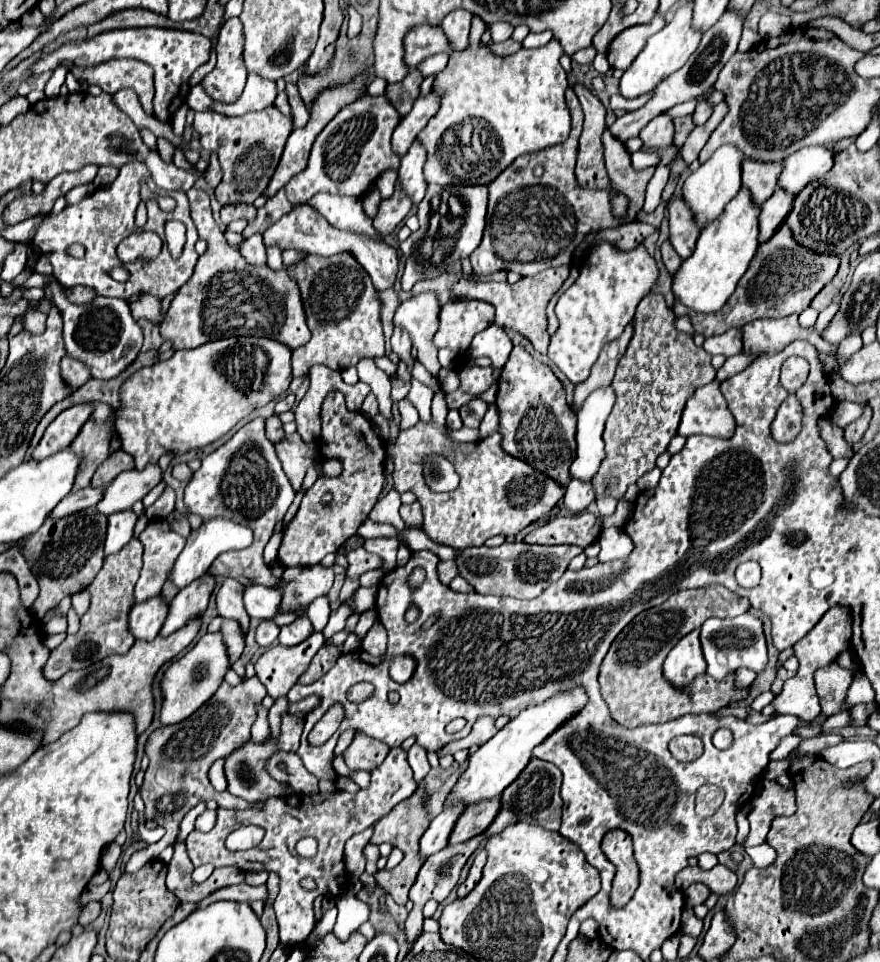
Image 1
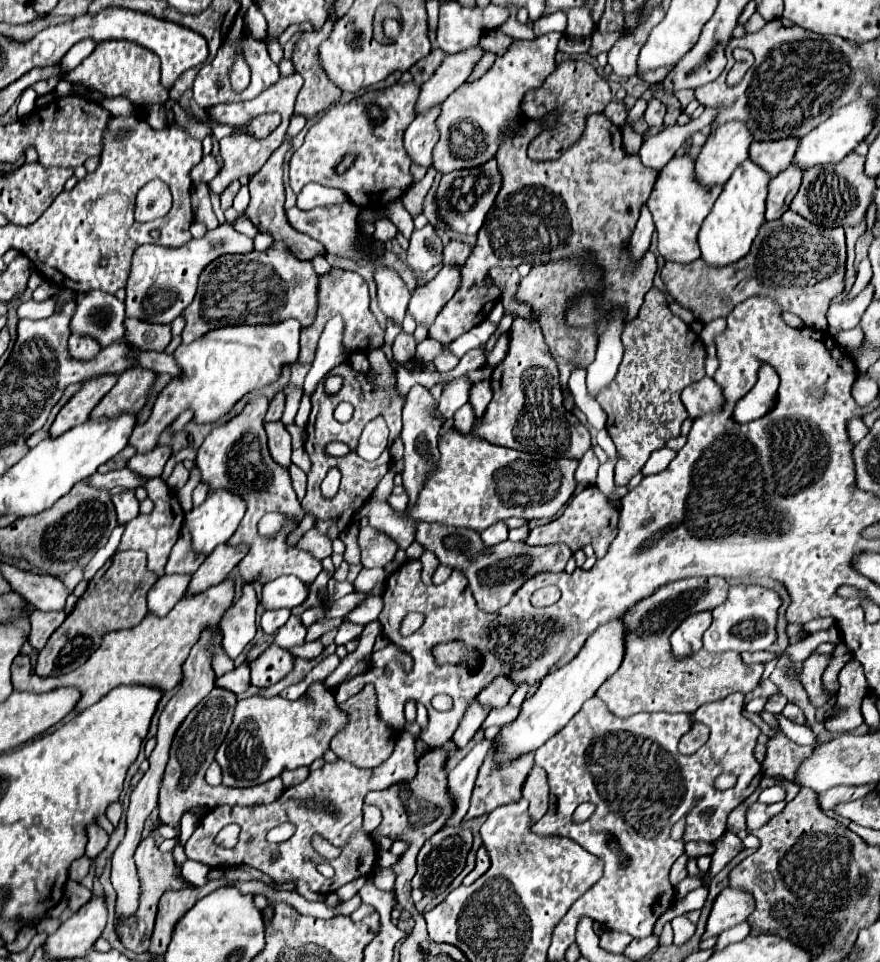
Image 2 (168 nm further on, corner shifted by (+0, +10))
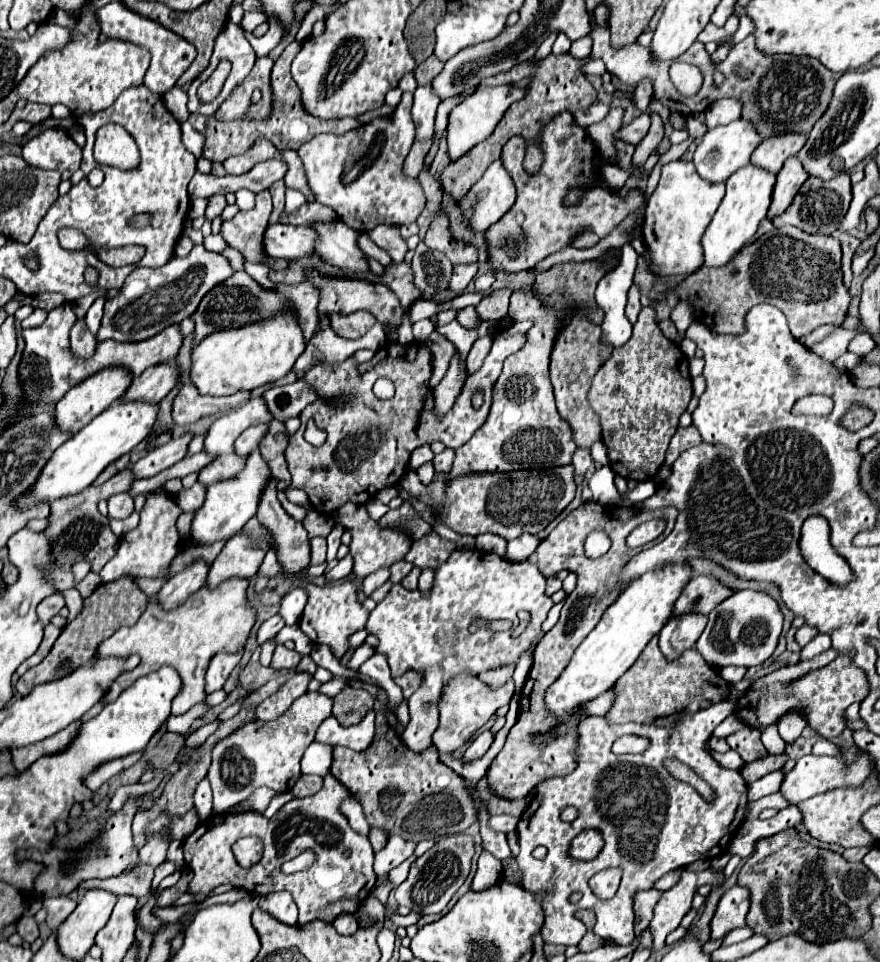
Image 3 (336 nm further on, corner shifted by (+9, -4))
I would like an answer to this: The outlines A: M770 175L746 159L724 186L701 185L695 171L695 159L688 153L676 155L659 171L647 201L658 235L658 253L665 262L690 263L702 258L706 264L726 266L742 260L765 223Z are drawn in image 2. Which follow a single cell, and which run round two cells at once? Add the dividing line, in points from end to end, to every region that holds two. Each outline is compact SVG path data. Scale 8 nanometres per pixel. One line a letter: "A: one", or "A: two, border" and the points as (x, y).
A: two, border (723, 186), (699, 228), (696, 238), (701, 257)

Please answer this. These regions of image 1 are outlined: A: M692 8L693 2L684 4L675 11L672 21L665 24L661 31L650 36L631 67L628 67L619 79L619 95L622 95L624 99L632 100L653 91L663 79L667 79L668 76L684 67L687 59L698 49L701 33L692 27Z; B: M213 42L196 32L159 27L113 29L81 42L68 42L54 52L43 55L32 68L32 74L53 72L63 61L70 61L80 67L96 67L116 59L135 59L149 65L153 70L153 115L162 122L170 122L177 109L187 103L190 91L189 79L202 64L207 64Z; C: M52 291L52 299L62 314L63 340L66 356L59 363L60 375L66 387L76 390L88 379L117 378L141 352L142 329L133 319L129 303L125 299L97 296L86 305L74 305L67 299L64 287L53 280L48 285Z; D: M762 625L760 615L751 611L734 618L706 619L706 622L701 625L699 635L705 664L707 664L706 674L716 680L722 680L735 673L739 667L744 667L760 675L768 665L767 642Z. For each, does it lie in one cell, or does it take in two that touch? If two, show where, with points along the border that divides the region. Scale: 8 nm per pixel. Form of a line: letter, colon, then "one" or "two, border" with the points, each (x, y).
A: one
B: one
C: two, border (66, 355), (79, 360), (88, 369), (91, 377)
D: one

